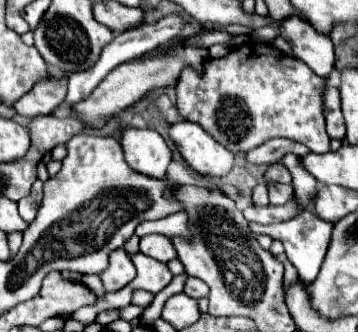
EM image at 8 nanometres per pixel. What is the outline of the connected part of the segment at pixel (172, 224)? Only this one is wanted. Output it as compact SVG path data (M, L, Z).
M175 212L175 214L169 214L161 220L145 220L137 226L135 234L141 238L141 236L147 236L147 234L163 234L163 236L189 236L189 230L187 230L187 214L183 212Z

